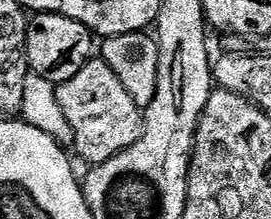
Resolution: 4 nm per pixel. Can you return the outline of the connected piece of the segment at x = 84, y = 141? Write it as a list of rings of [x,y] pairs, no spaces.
[[[93,57],[70,81],[59,84],[56,89],[58,105],[74,129],[74,150],[88,165],[105,163],[110,157],[122,153],[134,141],[138,141],[142,126],[142,108],[134,105],[134,97],[126,93],[122,81],[114,75],[114,69],[106,65],[103,58]]]

